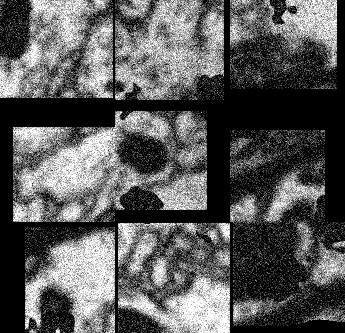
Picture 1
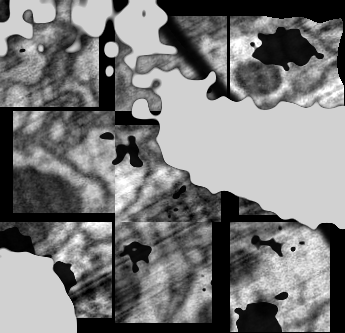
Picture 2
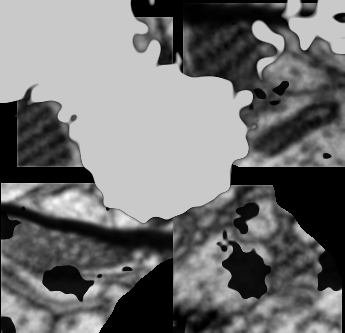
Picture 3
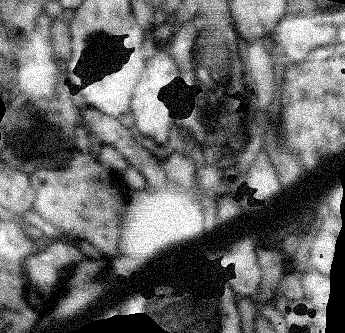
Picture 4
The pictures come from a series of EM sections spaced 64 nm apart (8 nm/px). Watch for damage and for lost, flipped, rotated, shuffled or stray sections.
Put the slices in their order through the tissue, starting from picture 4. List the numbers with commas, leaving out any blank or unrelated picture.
4, 3, 2, 1

